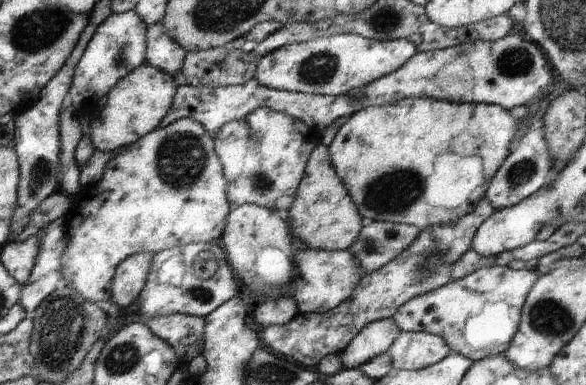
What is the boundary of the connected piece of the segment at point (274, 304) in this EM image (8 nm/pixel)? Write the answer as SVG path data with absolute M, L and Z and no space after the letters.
M290 296L274 298L262 304L254 304L254 320L262 326L282 326L299 314L296 301Z

